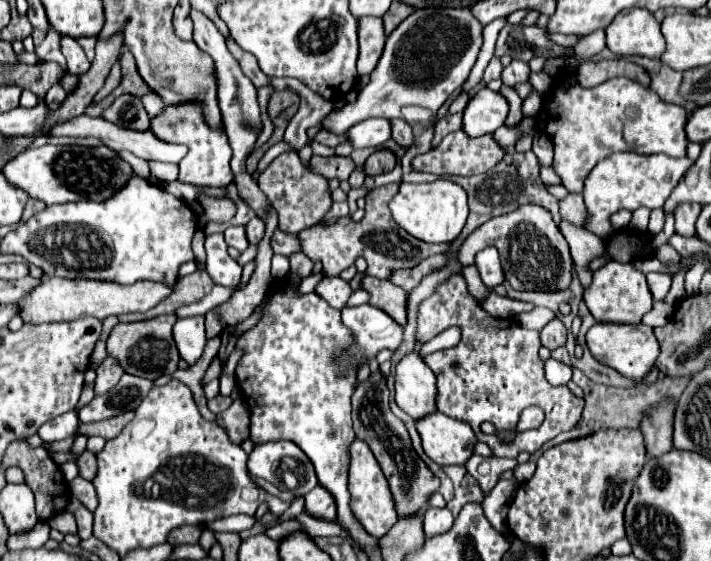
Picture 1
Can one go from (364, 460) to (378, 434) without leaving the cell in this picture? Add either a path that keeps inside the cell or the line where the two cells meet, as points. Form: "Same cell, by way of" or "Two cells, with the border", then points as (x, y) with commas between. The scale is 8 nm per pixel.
Two cells, with the border (356, 439), (366, 442), (373, 451), (375, 458), (379, 461), (381, 470), (389, 483), (390, 493), (393, 493), (394, 507), (397, 509), (398, 517)

